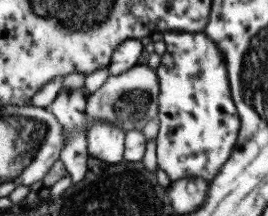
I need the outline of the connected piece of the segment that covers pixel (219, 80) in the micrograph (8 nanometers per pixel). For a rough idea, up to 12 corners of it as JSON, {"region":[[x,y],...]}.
{"region":[[165,31],[158,168],[211,182],[240,129],[224,54]]}

